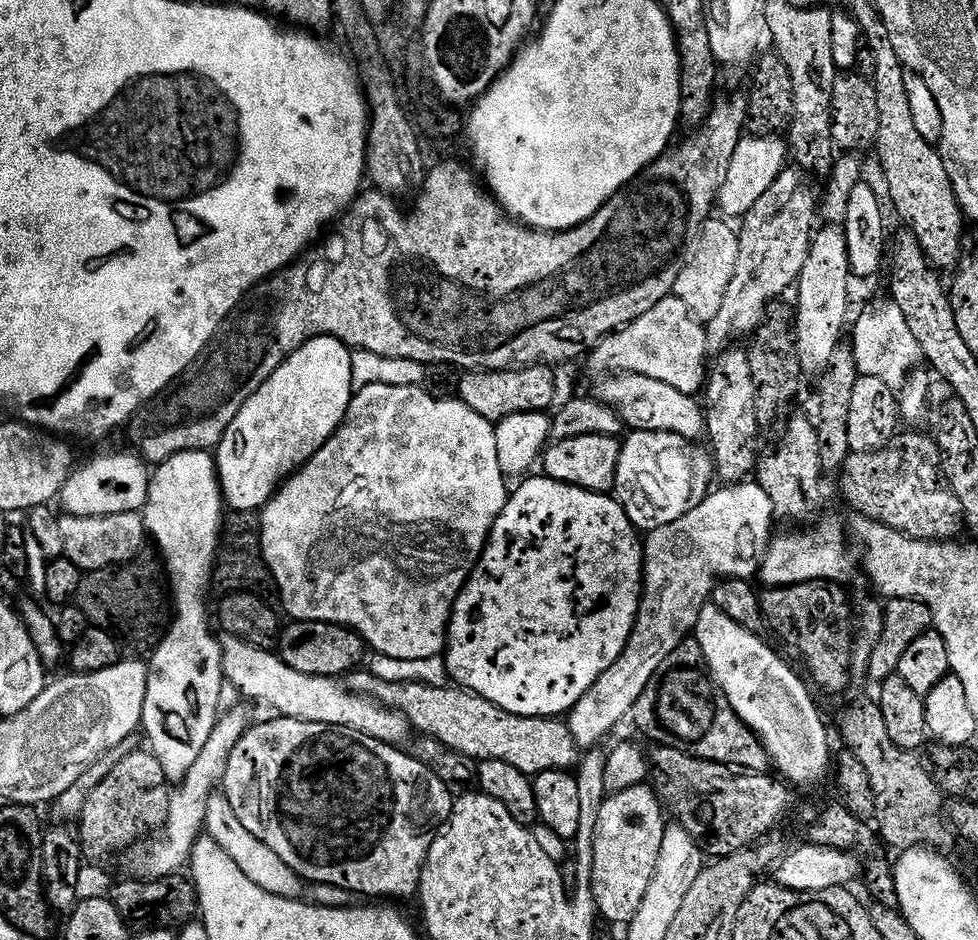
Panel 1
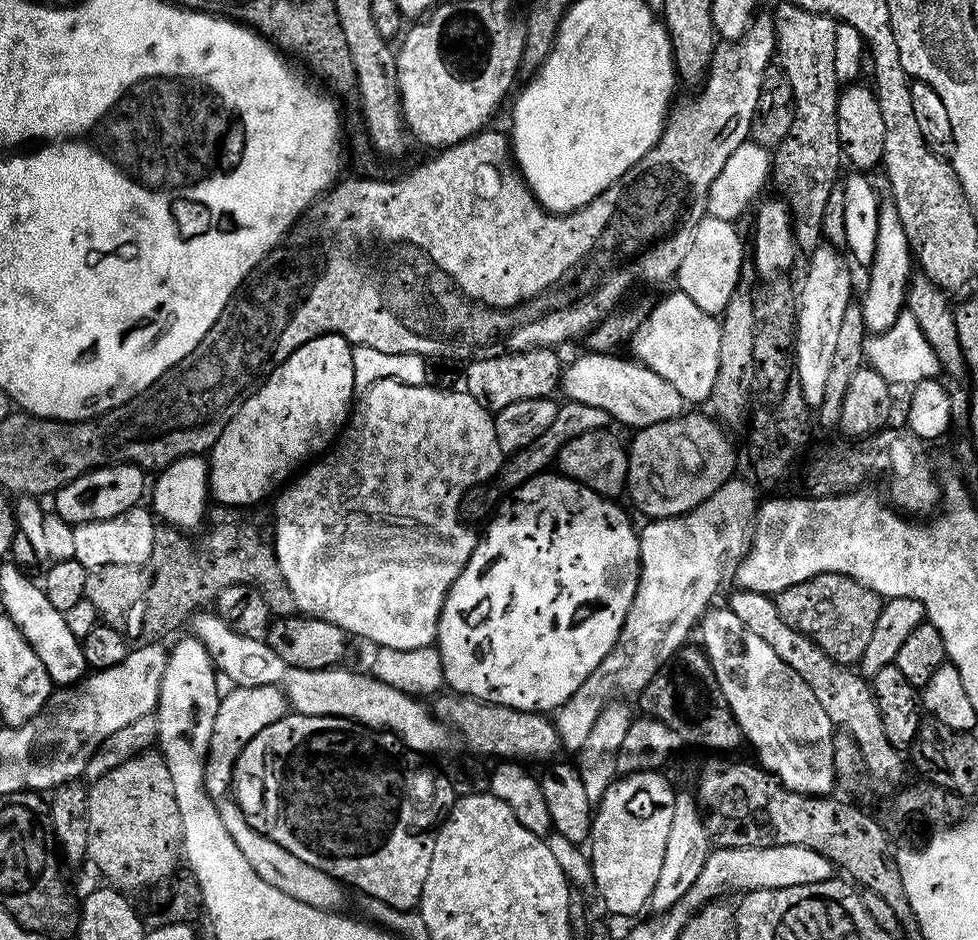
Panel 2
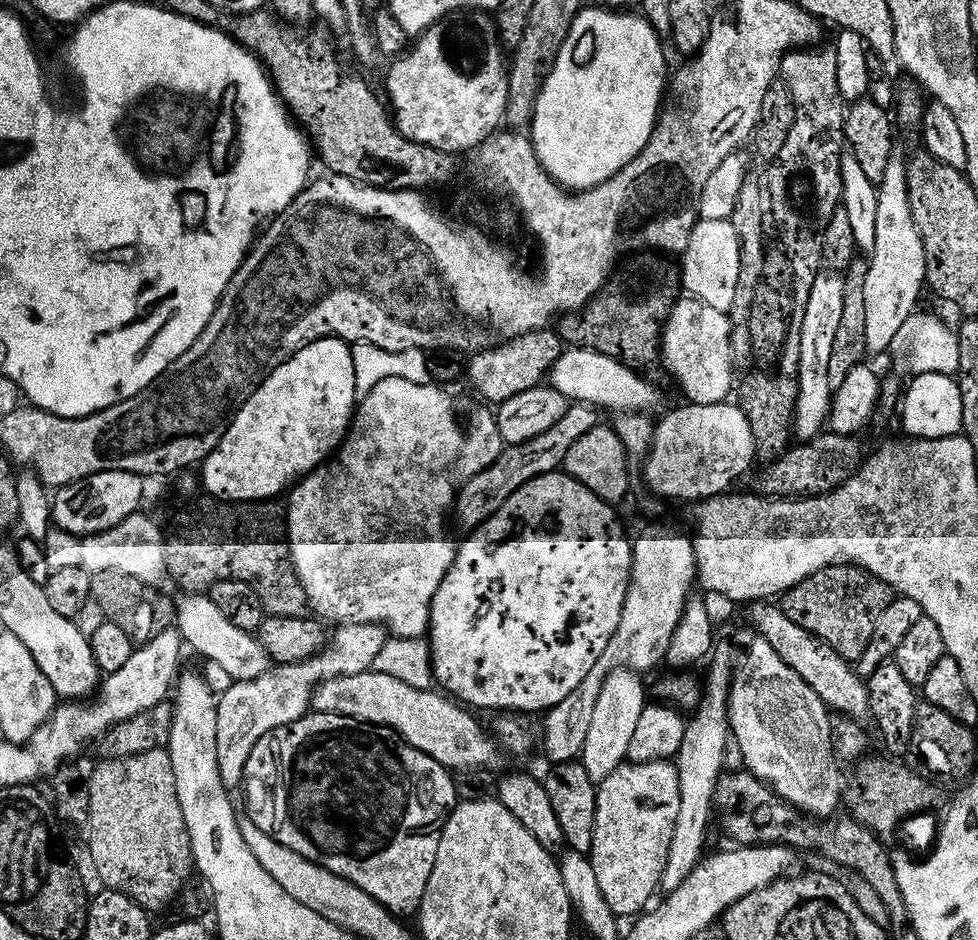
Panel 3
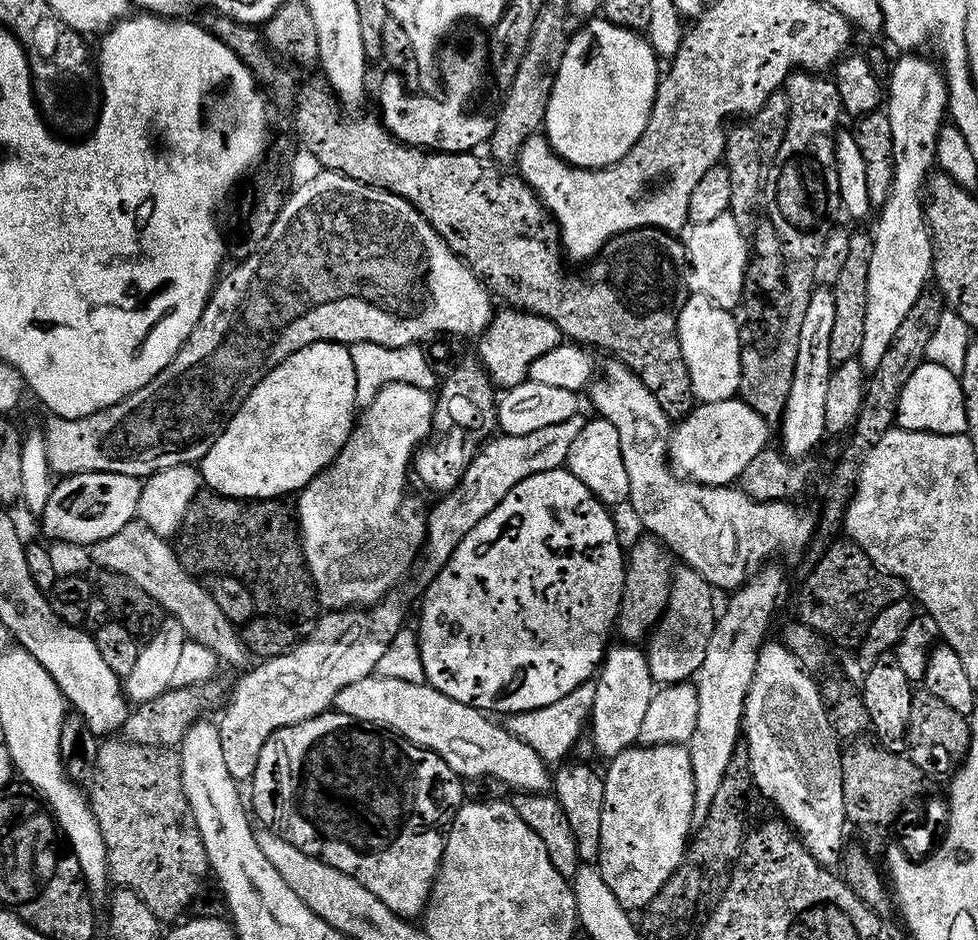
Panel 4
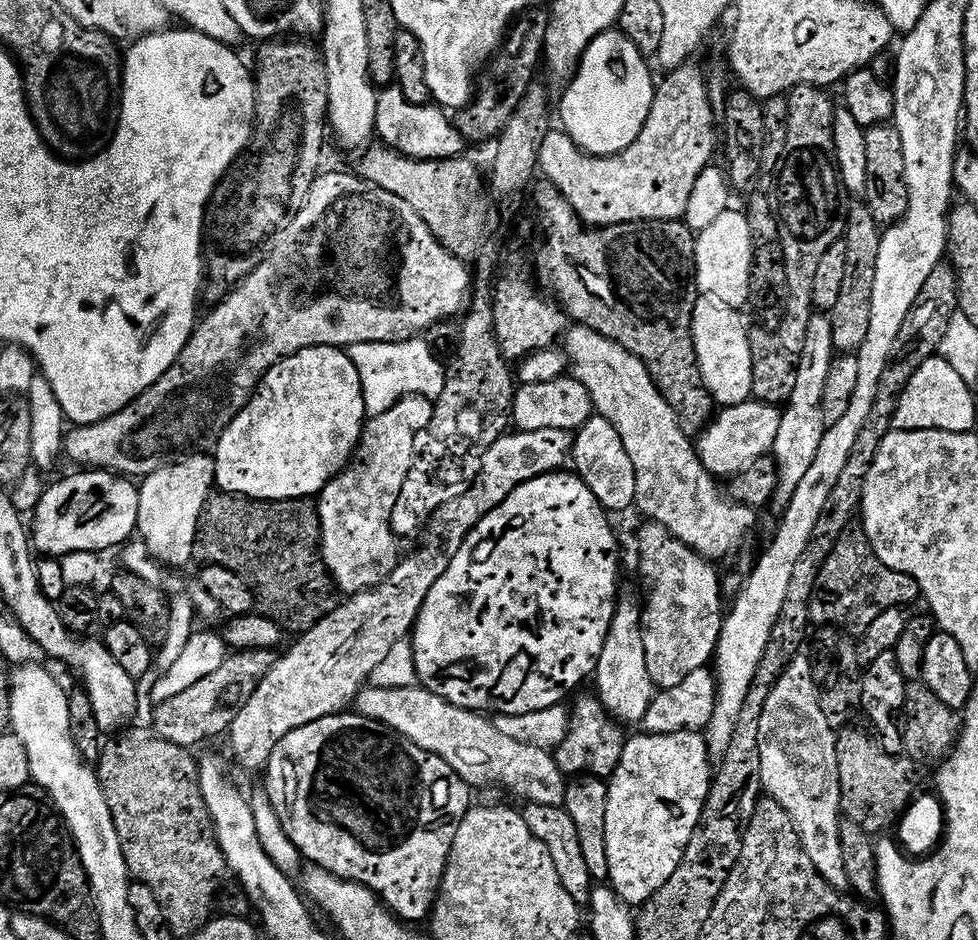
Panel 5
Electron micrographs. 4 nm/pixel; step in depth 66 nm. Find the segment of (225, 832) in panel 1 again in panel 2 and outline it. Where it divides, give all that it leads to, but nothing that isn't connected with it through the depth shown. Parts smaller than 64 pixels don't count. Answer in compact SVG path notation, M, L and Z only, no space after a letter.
M225 801L219 809L223 825L226 826L226 830L229 831L239 850L242 851L242 858L246 858L246 862L250 862L250 866L254 866L254 870L258 874L258 878L262 878L262 882L274 886L274 890L282 890L282 894L286 894L306 906L314 906L314 910L319 912L343 909L340 907L344 904L345 889L337 880L330 878L328 874L322 874L320 870L306 866L306 862L302 862L302 858L294 858L294 854L290 854L290 850L282 850L282 846L278 846L278 842L256 832L254 826L250 826L245 812L235 801Z

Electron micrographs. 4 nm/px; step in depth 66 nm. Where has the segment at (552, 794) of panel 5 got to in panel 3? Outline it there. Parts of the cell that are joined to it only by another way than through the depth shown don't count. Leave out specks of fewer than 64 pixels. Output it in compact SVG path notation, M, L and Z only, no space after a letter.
M374 671L327 680L316 689L312 708L326 714L349 716L363 724L390 728L407 744L422 750L449 770L491 769L498 753L495 739L486 731L485 725L483 728L472 717L475 715L467 707L453 702L439 691L414 690L414 686L406 686L396 678Z

